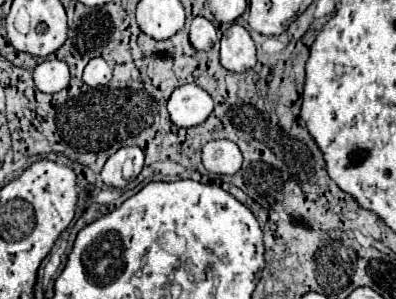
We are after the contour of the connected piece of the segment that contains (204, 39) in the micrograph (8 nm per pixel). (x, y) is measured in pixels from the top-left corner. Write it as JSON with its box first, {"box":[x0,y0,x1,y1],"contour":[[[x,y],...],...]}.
{"box":[190,16,218,50],"contour":[[[196,16],[190,24],[190,44],[196,50],[210,50],[216,40],[218,40],[218,34],[212,22],[206,20],[204,16]]]}

